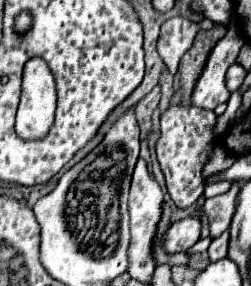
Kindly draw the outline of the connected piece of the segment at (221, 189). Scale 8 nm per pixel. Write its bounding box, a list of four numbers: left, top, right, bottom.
[204,180,231,198]

